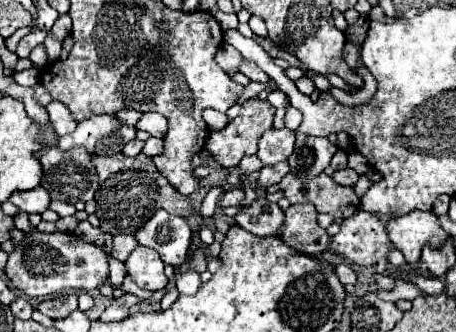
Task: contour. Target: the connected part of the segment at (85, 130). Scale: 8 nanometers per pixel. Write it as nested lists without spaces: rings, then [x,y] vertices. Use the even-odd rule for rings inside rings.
[[[92,116],[88,120],[78,122],[78,128],[62,136],[58,146],[62,150],[70,150],[76,146],[84,146],[90,154],[106,154],[104,140],[108,138],[108,156],[122,150],[122,146],[136,136],[136,128],[122,124],[116,116]]]

